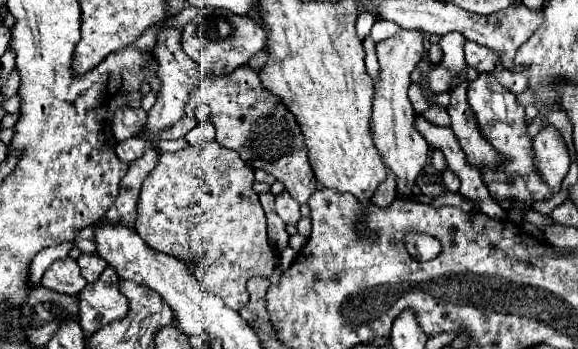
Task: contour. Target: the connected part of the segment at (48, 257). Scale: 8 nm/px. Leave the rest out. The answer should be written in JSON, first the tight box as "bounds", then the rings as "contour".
{"bounds":[29,243,75,285],"contour":[[[61,243],[61,245],[47,247],[47,249],[39,251],[39,253],[35,255],[33,263],[31,263],[31,279],[29,279],[29,281],[31,281],[33,285],[39,285],[39,279],[43,277],[45,269],[47,269],[53,261],[57,261],[57,259],[61,259],[61,257],[67,257],[73,247],[75,247],[75,243]]]}

